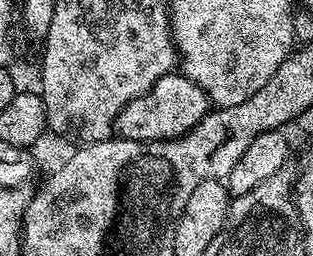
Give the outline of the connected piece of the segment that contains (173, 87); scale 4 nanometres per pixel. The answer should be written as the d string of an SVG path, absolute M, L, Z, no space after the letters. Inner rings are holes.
M181 72L165 74L144 96L132 100L118 114L116 130L119 135L137 142L163 142L179 138L195 126L211 109L212 103L197 84Z

